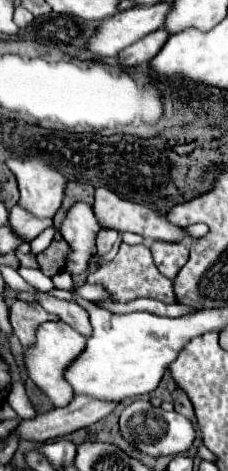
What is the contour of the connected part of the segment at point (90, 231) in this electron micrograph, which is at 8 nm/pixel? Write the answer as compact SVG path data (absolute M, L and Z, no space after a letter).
M74 202L58 228L62 238L72 248L72 254L68 256L68 262L64 268L66 272L80 274L88 266L90 258L96 252L94 238L96 238L98 230L100 230L100 226L92 214L92 208L86 202Z

